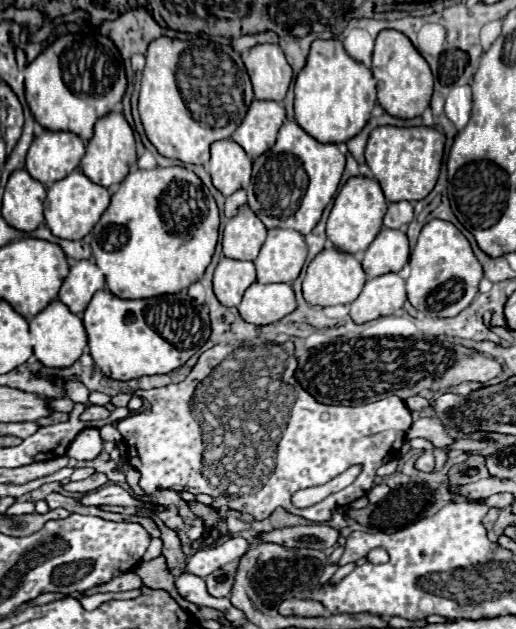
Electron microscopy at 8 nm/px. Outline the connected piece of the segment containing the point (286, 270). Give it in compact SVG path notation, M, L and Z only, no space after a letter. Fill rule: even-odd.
M270 229L254 265L258 283L292 283L306 261L306 243L294 229Z

